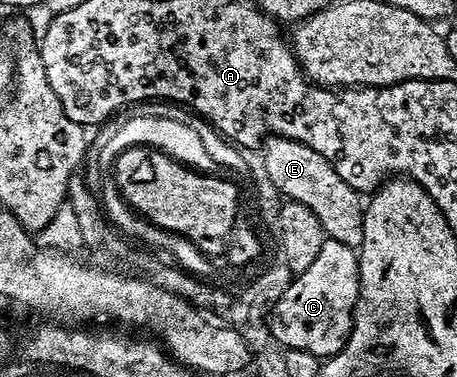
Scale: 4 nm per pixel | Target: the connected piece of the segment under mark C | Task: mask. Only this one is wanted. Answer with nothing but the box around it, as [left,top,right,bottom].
[271,238,361,360]

